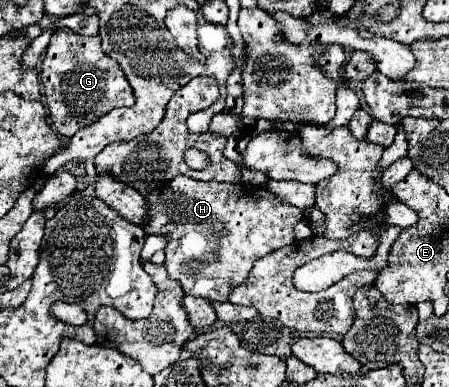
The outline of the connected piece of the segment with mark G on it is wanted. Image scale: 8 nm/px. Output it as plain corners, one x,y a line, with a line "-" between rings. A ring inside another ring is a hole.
67,27
55,29
51,35
51,41
45,49
45,57
41,61
41,83
43,83
45,95
47,95
51,123
57,129
57,133
63,137
75,135
75,131
91,125
95,119
99,119
101,115
105,115
107,111
111,111
115,107
133,107
135,105
133,89
131,89
121,65
103,53
101,37
99,35
91,35
91,37
79,35

